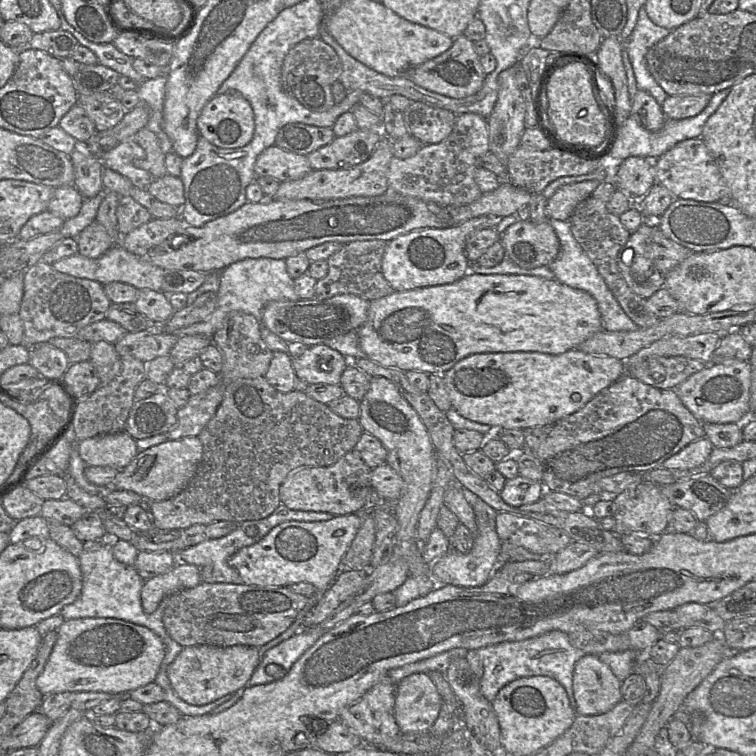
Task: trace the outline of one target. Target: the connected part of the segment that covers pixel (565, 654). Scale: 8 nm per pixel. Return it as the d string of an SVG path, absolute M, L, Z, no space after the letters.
M554 630L522 641L502 642L478 650L483 661L484 674L480 679L482 695L492 703L499 690L508 683L531 676L548 676L565 688L571 707L576 711L573 692L573 672L576 662L586 655L570 643L568 634Z

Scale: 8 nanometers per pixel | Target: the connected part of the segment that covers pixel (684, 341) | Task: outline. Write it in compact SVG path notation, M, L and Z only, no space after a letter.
M701 333L686 337L670 336L659 339L640 349L629 358L622 360L625 371L630 365L642 362L650 356L683 356L710 364L711 356L720 342L721 334Z

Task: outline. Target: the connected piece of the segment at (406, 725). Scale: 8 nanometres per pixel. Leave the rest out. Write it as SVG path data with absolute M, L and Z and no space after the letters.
M427 673L411 674L396 685L394 717L402 734L429 731L442 706L443 699Z

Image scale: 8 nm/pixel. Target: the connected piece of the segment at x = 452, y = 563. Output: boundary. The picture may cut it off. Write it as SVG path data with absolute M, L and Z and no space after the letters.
M469 494L469 503L474 510L477 524L477 534L474 535L473 548L467 554L461 554L451 548L448 553L432 563L430 575L438 585L480 587L490 579L499 567L501 540L496 531L498 512L481 498L472 494Z

